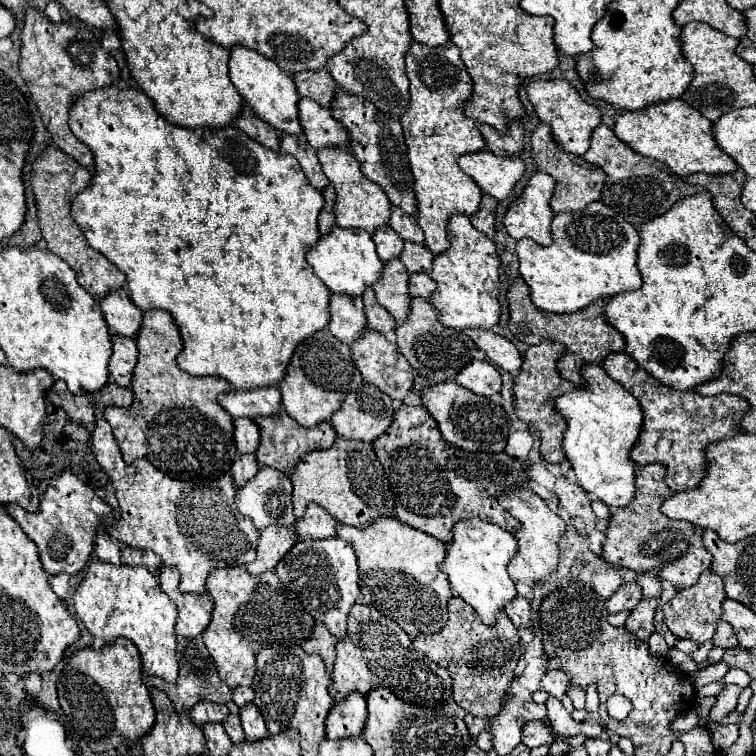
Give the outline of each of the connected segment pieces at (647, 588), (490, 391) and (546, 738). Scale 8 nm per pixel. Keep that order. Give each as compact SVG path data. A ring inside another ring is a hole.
M646 572L638 576L638 584L642 586L642 594L644 596L660 596L662 586L660 586L660 578L656 572Z
M472 360L470 364L466 364L466 368L462 368L462 372L458 372L454 380L474 394L482 396L496 396L502 386L498 368L484 360Z
M526 722L522 728L522 744L526 744L530 750L540 746L540 744L550 744L554 742L550 736L550 728L542 722Z

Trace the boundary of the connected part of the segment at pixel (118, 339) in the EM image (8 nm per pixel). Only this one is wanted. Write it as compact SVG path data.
M112 334L112 356L110 356L110 364L108 364L110 380L124 388L130 386L136 360L138 360L136 342L132 338Z

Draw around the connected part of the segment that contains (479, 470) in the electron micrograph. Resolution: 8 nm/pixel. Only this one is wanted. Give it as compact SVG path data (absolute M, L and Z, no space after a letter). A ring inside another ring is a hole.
M400 406L394 412L394 420L386 434L378 436L378 440L372 444L374 452L378 454L378 460L390 480L390 490L394 492L394 508L396 516L400 516L406 524L440 538L444 544L452 542L452 528L458 520L466 518L482 518L486 522L496 522L502 528L516 528L518 522L498 504L498 496L508 488L514 486L514 482L526 482L528 480L528 468L524 468L524 462L514 460L506 452L498 454L486 454L486 452L464 452L460 448L454 448L444 442L440 436L440 430L436 422L430 418L430 414L422 406Z

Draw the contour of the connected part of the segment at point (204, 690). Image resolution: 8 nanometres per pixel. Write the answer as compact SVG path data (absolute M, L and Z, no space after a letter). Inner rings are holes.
M196 636L194 640L182 640L178 642L178 662L180 662L180 672L178 672L178 680L176 684L166 684L164 680L160 678L148 678L148 686L156 686L160 690L164 690L168 694L168 698L172 700L176 712L182 712L182 714L188 714L190 708L200 702L200 700L210 700L210 702L216 702L216 704L226 704L232 700L232 690L228 688L226 682L222 682L218 678L218 672L216 672L216 666L202 642L200 636Z

